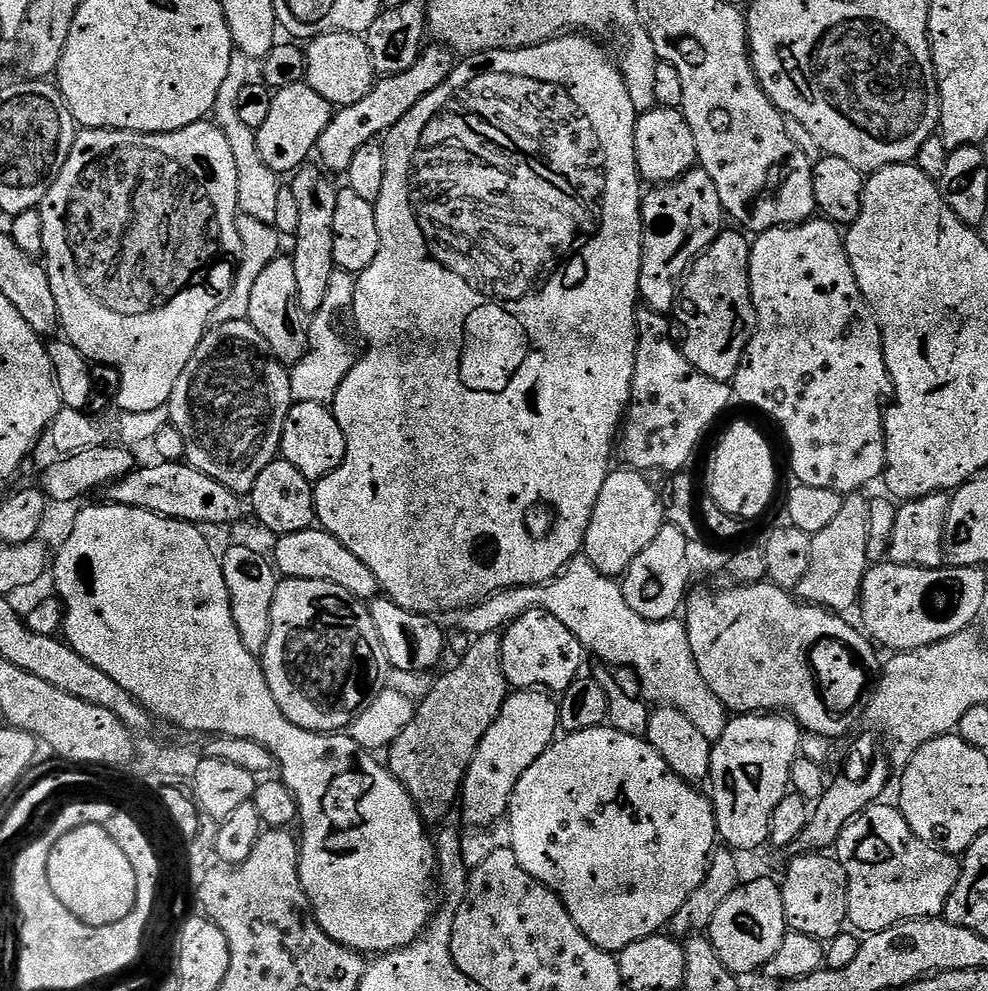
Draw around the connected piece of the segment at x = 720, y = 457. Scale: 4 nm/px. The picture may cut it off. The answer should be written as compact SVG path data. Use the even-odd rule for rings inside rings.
M732 424L716 444L707 495L728 516L751 522L768 508L776 492L776 460L768 440L752 424Z

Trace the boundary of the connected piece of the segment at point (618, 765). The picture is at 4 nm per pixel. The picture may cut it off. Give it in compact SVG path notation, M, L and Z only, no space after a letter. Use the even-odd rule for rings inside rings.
M601 726L582 730L581 732L570 732L561 735L552 741L552 745L544 751L541 756L518 778L518 786L514 786L512 797L508 799L508 811L506 813L506 825L512 831L510 847L518 858L518 866L526 870L538 882L544 885L557 896L566 906L570 918L602 950L613 954L619 954L630 942L638 942L647 936L655 936L661 930L667 929L672 923L674 914L682 910L682 902L694 894L702 886L702 878L706 878L708 863L712 861L712 854L718 844L718 833L716 830L716 811L712 808L712 801L707 795L700 793L699 787L693 786L687 780L683 780L654 750L654 746L649 744L643 736L631 736L622 734L622 730L614 730L611 726Z

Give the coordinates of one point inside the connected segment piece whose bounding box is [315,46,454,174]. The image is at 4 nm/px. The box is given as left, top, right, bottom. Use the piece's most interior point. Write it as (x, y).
(391, 98)

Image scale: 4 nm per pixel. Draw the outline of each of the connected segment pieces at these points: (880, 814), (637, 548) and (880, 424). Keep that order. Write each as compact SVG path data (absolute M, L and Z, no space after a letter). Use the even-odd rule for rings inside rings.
M885 802L871 804L860 815L853 818L843 830L834 845L834 855L846 870L848 883L848 924L857 933L881 932L901 920L927 920L943 917L950 894L960 880L961 861L953 853L943 852L922 842L910 830L899 807L892 808Z
M609 471L606 482L602 482L602 494L598 494L582 552L603 576L620 578L630 562L658 538L658 530L664 528L666 521L661 493L649 486L647 475L643 471L616 471Z
M813 218L804 224L794 224L786 228L771 228L759 233L751 241L750 247L750 290L752 301L756 311L756 333L750 338L750 342L744 351L742 362L736 371L736 377L731 382L731 389L735 399L773 416L780 423L784 436L788 439L788 448L792 451L792 472L799 483L806 486L822 486L822 490L834 490L841 494L856 494L867 484L872 484L884 475L884 463L886 462L886 446L884 445L884 414L885 409L880 408L880 399L890 388L890 377L884 361L884 343L880 333L880 323L876 321L876 315L871 306L866 302L862 290L858 290L858 282L854 278L854 270L850 266L850 258L846 254L844 236L841 229L832 221L823 218Z

